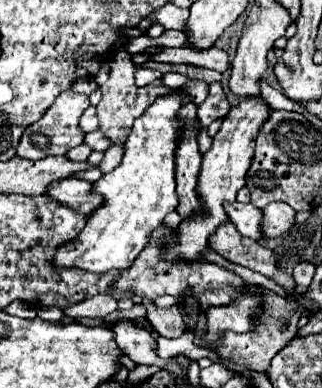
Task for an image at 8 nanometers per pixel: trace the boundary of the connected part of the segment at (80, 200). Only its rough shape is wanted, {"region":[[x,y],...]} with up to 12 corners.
{"region":[[60,179],[46,195],[78,213],[92,213],[102,203],[92,183]]}

